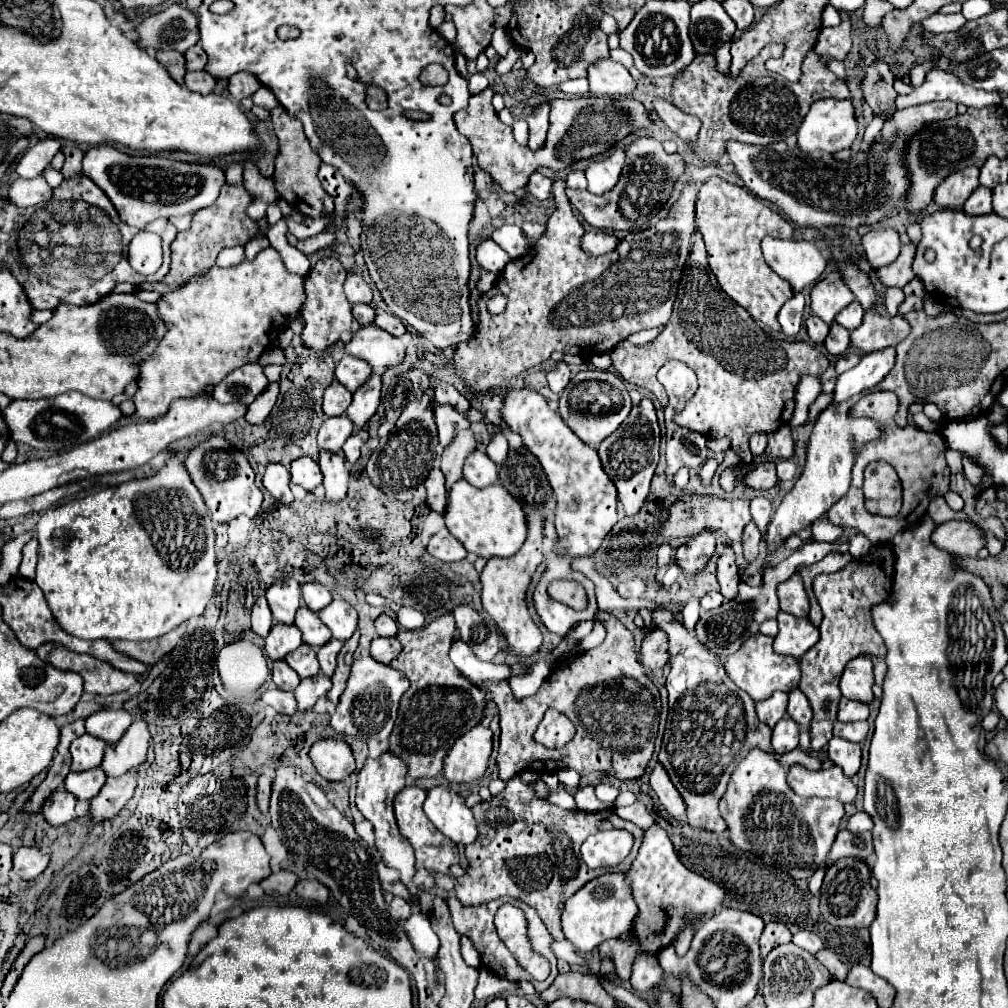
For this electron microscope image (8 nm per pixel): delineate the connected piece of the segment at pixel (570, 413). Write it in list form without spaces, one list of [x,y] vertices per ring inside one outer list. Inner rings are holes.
[[[601,369],[579,371],[571,377],[567,389],[563,389],[559,397],[559,415],[567,423],[567,427],[587,445],[599,445],[605,437],[609,437],[617,427],[627,419],[631,411],[629,391],[623,381],[611,373]]]

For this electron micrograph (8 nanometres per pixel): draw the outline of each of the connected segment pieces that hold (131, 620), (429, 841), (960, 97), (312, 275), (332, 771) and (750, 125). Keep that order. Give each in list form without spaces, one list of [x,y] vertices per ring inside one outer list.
[[[177,449],[175,459],[171,459],[167,463],[167,467],[163,467],[161,471],[157,471],[153,477],[147,479],[131,479],[127,483],[103,489],[95,495],[87,495],[83,499],[73,499],[67,501],[59,507],[51,507],[47,509],[39,523],[37,523],[37,539],[39,539],[39,563],[37,563],[37,577],[35,583],[41,587],[41,591],[45,593],[45,599],[57,619],[57,623],[71,635],[79,637],[79,639],[127,639],[127,641],[149,641],[155,637],[161,637],[165,633],[169,633],[171,629],[175,629],[177,625],[181,625],[183,621],[197,617],[205,611],[207,603],[211,601],[213,593],[215,593],[215,577],[217,577],[217,567],[215,567],[215,531],[213,531],[213,523],[209,519],[207,513],[207,505],[203,503],[201,493],[195,489],[195,485],[191,483],[189,473],[183,467],[183,453],[181,449]]]
[[[405,787],[395,795],[393,807],[395,807],[395,817],[397,817],[397,825],[399,831],[405,839],[409,839],[409,843],[415,849],[415,867],[417,869],[433,869],[437,873],[447,873],[451,865],[459,863],[459,853],[457,853],[457,845],[451,843],[447,837],[443,837],[427,819],[427,815],[423,813],[423,801],[425,801],[425,791],[421,787]]]
[[[933,69],[927,75],[923,85],[913,87],[913,91],[909,95],[897,97],[893,109],[899,111],[905,107],[921,105],[921,103],[929,103],[929,101],[955,101],[955,103],[963,103],[969,107],[971,105],[987,107],[987,105],[1001,105],[1001,95],[961,85],[955,75]]]
[[[323,257],[315,263],[315,267],[309,271],[305,279],[305,291],[307,291],[307,301],[301,307],[301,313],[305,317],[305,329],[301,333],[301,339],[307,347],[313,349],[325,349],[339,341],[343,331],[351,329],[351,305],[343,293],[343,281],[345,281],[345,267],[337,257]]]
[[[317,739],[309,757],[319,775],[329,781],[341,781],[355,771],[355,759],[345,739]]]
[[[779,43],[767,45],[759,53],[759,57],[747,63],[747,67],[737,79],[717,73],[715,57],[709,53],[697,55],[695,61],[681,75],[677,75],[673,83],[673,103],[681,111],[695,115],[701,121],[699,137],[695,145],[691,145],[691,149],[703,163],[715,163],[725,153],[725,143],[729,139],[755,145],[783,141],[785,137],[797,133],[813,101],[825,98],[849,98],[850,91],[846,83],[841,83],[827,67],[821,67],[815,55],[809,55],[807,65],[803,65],[803,75],[797,83],[791,83],[767,71],[765,61],[769,57],[781,57],[783,49],[785,45]]]

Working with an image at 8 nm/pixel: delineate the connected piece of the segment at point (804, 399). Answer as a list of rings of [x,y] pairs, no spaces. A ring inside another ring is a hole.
[[[803,373],[803,377],[799,379],[799,385],[795,389],[795,413],[789,421],[791,427],[797,427],[807,419],[809,405],[817,399],[817,395],[821,393],[821,387],[823,387],[821,377],[811,377],[811,373]]]

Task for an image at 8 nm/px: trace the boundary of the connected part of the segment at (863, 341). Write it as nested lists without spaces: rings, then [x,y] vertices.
[[[871,307],[871,309],[865,311],[861,327],[851,331],[851,345],[855,345],[859,349],[859,353],[865,355],[865,353],[873,353],[873,351],[879,351],[879,349],[885,349],[885,347],[899,345],[899,341],[903,341],[909,331],[911,331],[911,325],[903,317],[881,317],[877,313],[877,309]]]

